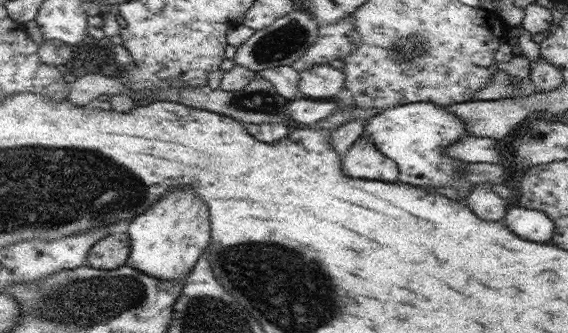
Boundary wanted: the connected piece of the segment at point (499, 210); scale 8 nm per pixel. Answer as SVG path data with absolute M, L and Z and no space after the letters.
M480 184L474 186L472 192L466 198L468 208L480 218L480 220L500 220L506 214L504 200L490 190L492 184Z

